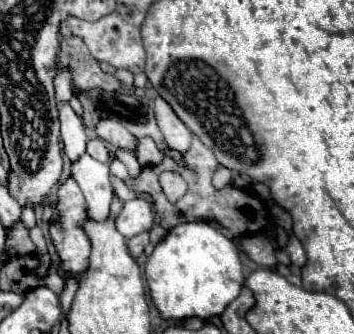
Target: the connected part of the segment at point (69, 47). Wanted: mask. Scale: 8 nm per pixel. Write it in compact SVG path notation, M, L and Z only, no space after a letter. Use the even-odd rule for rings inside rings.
M62 38L60 62L72 68L78 92L86 92L92 88L116 92L120 88L120 82L114 76L102 72L98 60L88 52L84 40L80 38Z

